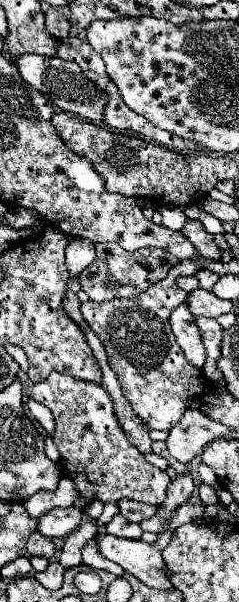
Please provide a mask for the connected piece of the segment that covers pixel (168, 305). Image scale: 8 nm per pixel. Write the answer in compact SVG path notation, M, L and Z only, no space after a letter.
M199 220L187 222L187 226L183 226L181 232L196 247L198 256L195 259L185 260L190 262L179 262L177 268L171 268L167 278L149 286L137 298L113 298L109 302L89 300L81 304L83 318L89 322L91 330L99 336L99 340L105 346L109 366L117 374L123 396L129 400L133 412L147 424L147 428L155 430L171 430L185 412L185 400L195 398L201 394L201 390L209 388L209 382L205 382L203 372L193 368L185 360L183 350L175 342L175 336L169 326L169 314L187 298L187 294L175 284L177 276L193 274L195 270L202 269L201 258L208 261L221 259L223 250L217 246L215 238L209 232L205 232Z

